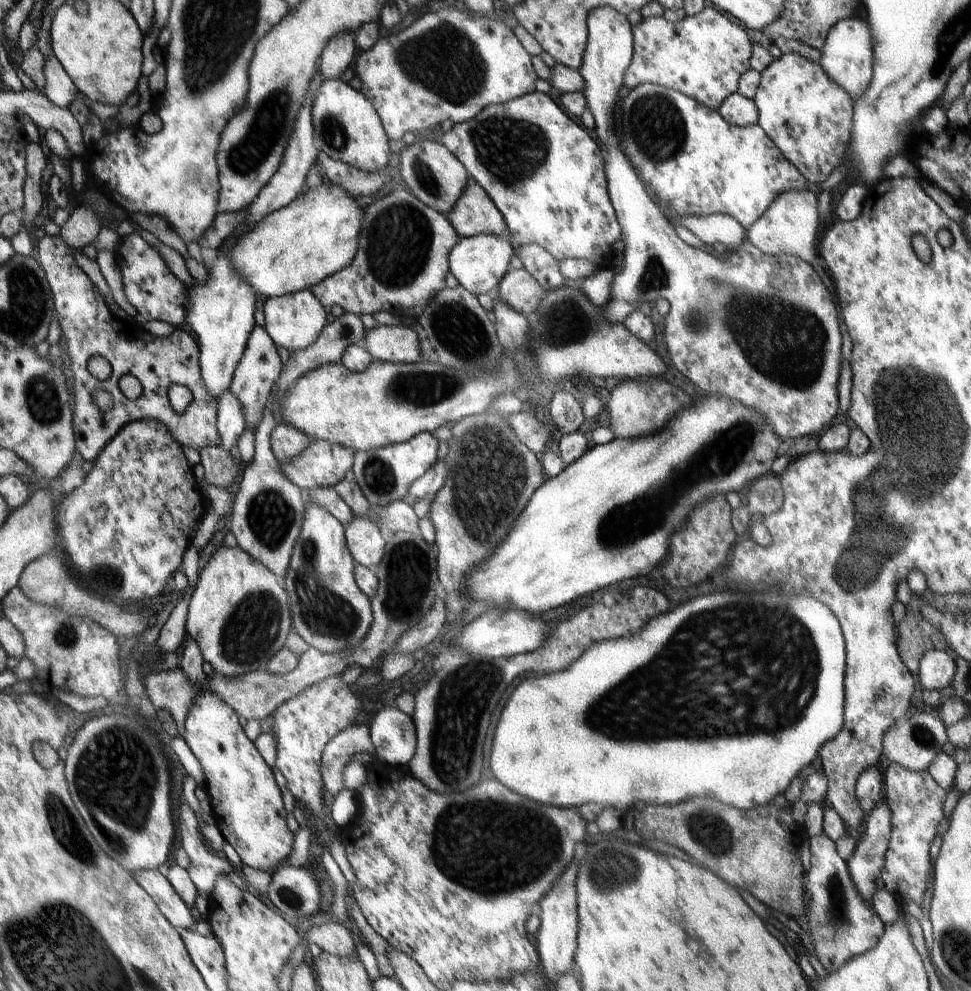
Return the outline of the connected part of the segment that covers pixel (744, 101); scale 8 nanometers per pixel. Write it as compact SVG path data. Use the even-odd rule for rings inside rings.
M738 92L727 96L717 111L728 124L739 127L756 125L759 119L753 99L746 98Z

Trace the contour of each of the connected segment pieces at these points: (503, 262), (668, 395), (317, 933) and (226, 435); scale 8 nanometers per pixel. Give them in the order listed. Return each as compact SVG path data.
M477 234L473 237L459 237L449 254L449 267L459 284L468 292L493 295L502 277L508 272L514 250L502 236Z
M656 379L620 381L610 390L611 398L607 403L611 416L609 427L616 439L638 438L655 433L690 402L682 390L666 382L656 382Z
M324 921L306 932L305 942L314 943L339 957L358 957L351 936L351 932L339 923Z
M224 391L217 396L217 429L222 442L219 445L229 453L230 446L237 444L247 424L240 399L232 391Z

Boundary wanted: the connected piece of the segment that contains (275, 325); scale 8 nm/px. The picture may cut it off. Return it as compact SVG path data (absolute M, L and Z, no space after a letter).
M308 289L279 297L270 297L264 304L263 313L265 316L263 327L268 336L276 346L282 346L291 354L307 349L316 342L326 323L329 322L324 307Z

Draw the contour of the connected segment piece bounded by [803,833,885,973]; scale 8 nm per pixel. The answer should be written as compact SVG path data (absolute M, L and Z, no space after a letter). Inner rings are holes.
M822 833L810 838L809 844L810 870L805 874L806 893L803 896L807 904L806 916L819 961L828 973L833 973L853 956L872 950L885 926L872 904L866 903L856 892L847 864L840 858L835 842Z

